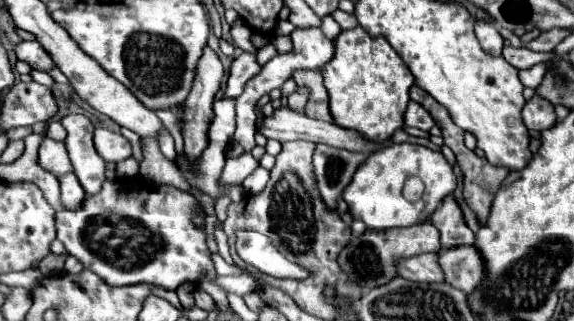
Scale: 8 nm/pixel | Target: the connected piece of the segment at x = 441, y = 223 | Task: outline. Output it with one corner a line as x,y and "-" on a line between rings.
447,195
443,199
443,205
431,215
431,223
441,233
441,249
453,249
459,245
473,245
475,235
465,225
463,213
459,205
455,203
453,195

